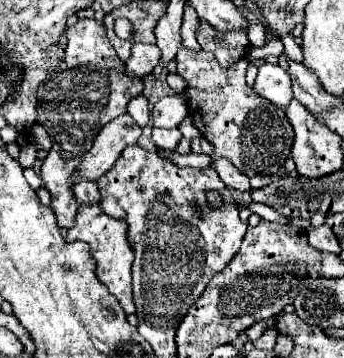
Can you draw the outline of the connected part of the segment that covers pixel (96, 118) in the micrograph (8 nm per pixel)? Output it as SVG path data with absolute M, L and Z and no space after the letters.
M82 18L68 28L66 56L38 88L38 124L52 138L52 148L42 162L40 176L52 194L52 210L60 228L68 230L76 220L78 204L72 196L72 172L76 172L76 164L92 148L102 126L126 114L126 104L140 94L144 94L144 80L128 76L126 64L116 56L106 36L104 22Z

